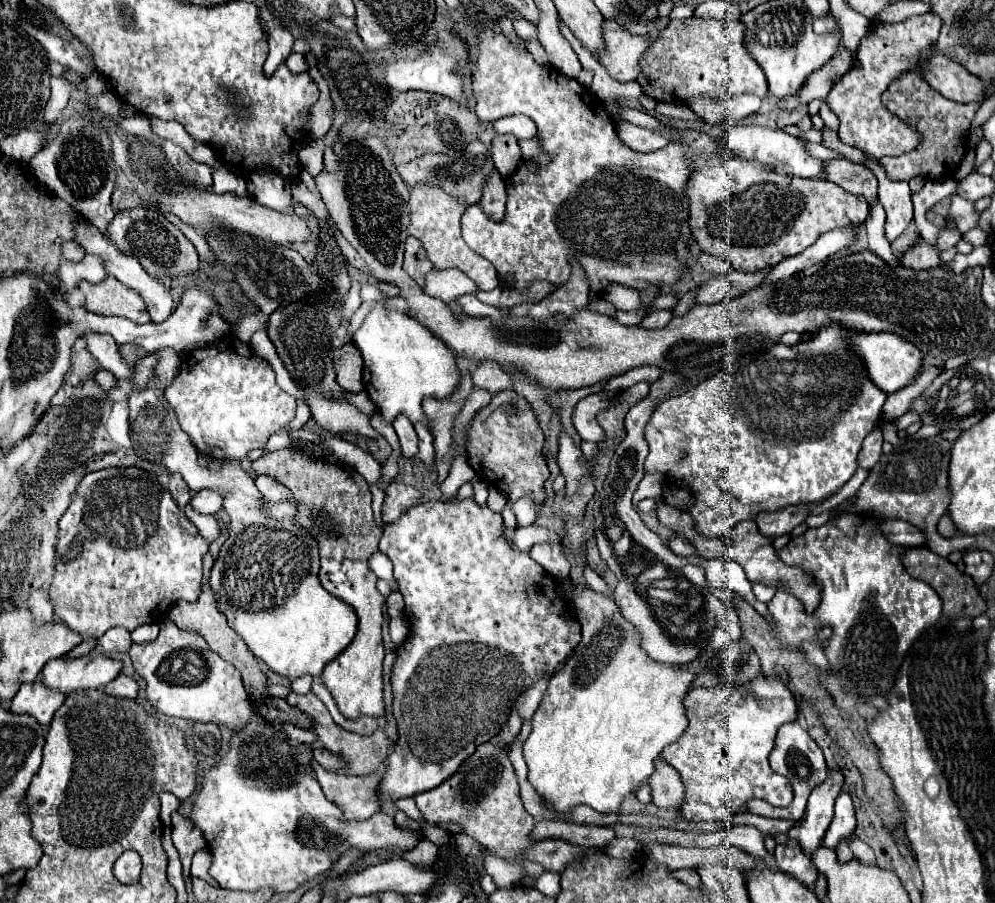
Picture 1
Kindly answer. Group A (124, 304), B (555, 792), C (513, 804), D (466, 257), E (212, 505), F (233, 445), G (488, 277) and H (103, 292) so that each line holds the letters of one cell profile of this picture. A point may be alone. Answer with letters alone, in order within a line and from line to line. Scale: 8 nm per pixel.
A H
B
C
D G
E
F

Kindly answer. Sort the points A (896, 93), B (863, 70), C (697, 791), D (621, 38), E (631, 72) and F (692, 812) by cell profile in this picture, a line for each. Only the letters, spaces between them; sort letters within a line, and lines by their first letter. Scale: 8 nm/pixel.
A
B
C F
D E

